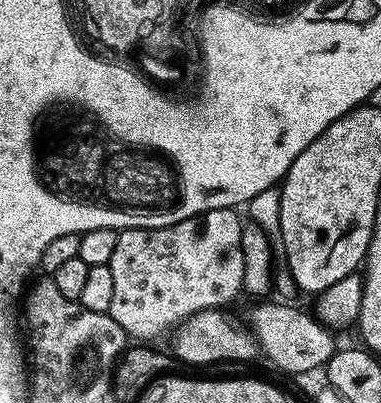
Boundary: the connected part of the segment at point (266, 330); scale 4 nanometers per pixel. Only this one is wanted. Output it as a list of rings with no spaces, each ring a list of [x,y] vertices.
[[[268,300],[257,302],[253,313],[247,316],[263,356],[285,372],[309,372],[312,368],[320,369],[328,364],[339,347],[339,341],[332,336],[334,333],[331,328],[322,323],[312,311],[304,312],[293,304],[276,304]]]

